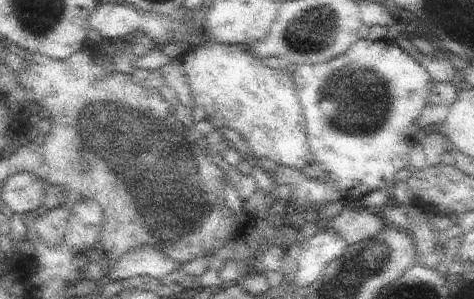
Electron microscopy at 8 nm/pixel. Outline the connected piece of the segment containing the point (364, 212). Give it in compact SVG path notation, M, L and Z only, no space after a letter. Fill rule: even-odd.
M345 206L330 222L348 245L377 236L387 225L386 219L367 207Z

